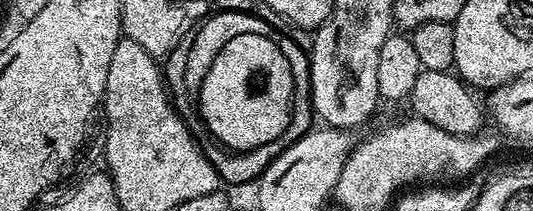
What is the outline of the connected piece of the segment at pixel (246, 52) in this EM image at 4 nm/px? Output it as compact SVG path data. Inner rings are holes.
M246 33L236 37L217 54L202 83L198 84L199 115L203 123L220 139L224 148L246 153L273 142L291 120L293 75L285 53L269 36Z

